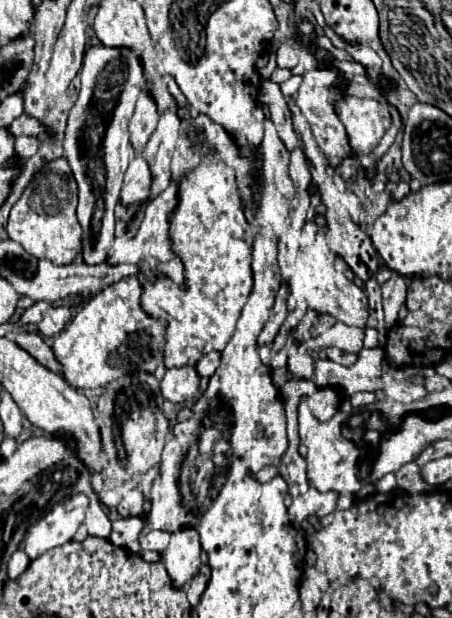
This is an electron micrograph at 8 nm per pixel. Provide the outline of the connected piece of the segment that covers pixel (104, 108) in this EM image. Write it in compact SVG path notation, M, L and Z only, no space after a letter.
M94 45L94 47L88 47L88 53L84 55L78 79L80 79L80 87L76 93L76 101L68 111L62 147L64 147L64 157L78 183L76 221L82 227L80 257L86 265L100 265L106 261L108 251L114 243L114 209L118 205L118 195L122 189L122 175L130 163L130 157L134 157L134 149L130 147L130 137L128 137L128 123L134 115L136 97L146 87L146 75L142 75L142 67L132 51L126 51L124 47L114 49L114 47Z

